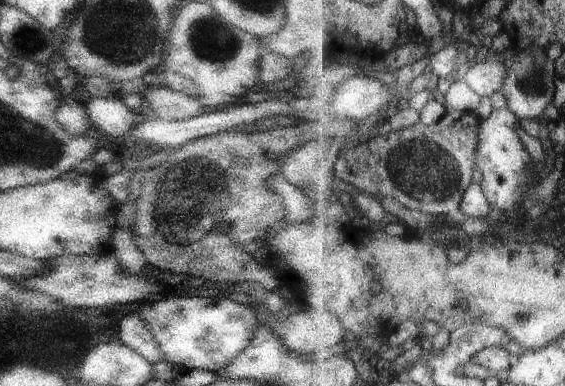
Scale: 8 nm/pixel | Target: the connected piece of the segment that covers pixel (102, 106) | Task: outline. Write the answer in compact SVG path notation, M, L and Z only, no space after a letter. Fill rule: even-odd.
M120 96L113 99L93 97L86 105L95 132L119 139L131 133L139 124L138 112L129 110Z

